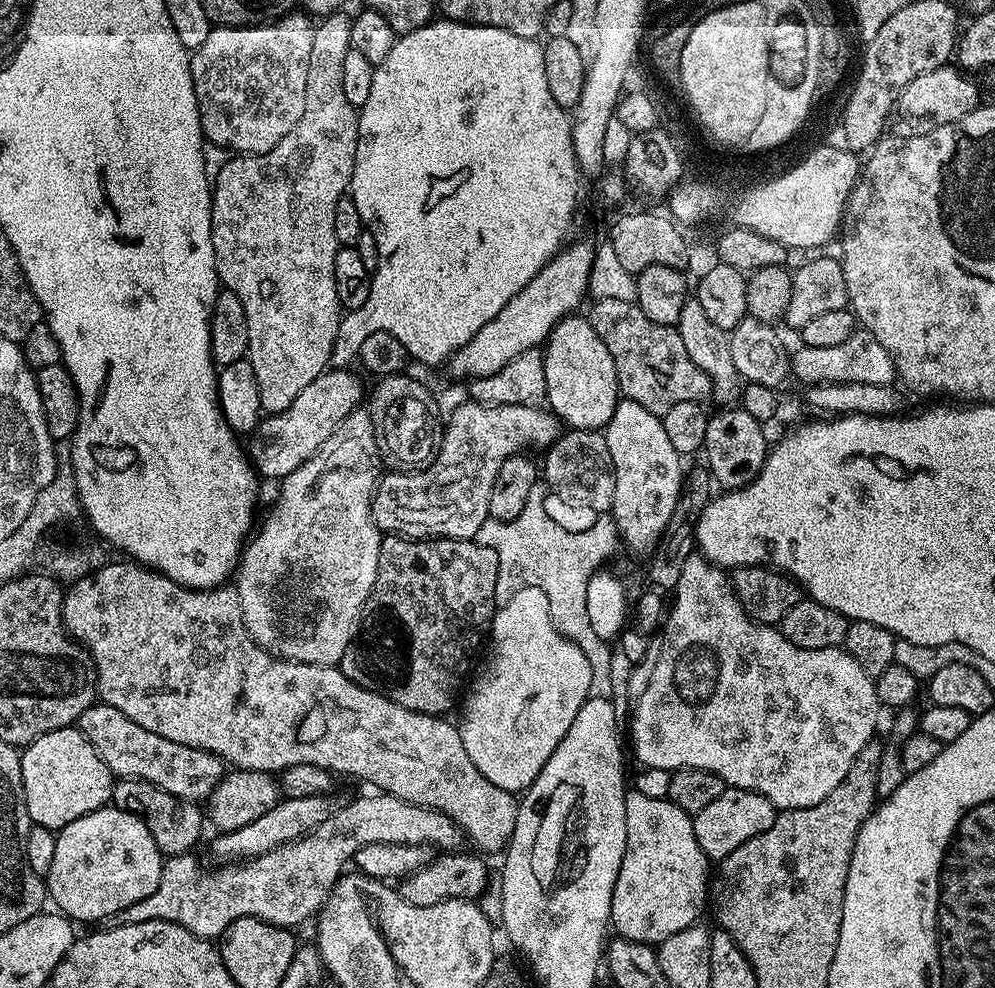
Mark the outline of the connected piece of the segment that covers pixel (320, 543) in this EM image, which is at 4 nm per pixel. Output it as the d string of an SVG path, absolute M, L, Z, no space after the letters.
M357 410L350 413L340 423L338 430L334 430L334 434L330 434L330 438L326 438L326 442L322 442L320 449L306 462L302 462L302 466L298 466L298 470L294 470L279 481L280 493L276 496L276 505L273 506L272 513L269 514L268 521L265 522L260 533L258 530L247 541L240 557L240 563L234 573L234 587L238 594L244 625L252 636L253 642L260 648L265 648L267 652L271 652L273 656L279 656L281 660L292 660L295 664L339 665L342 654L346 654L348 647L357 639L360 613L364 610L364 604L374 586L374 578L378 574L378 554L380 553L382 533L372 517L372 496L376 492L376 485L381 475L382 461L378 442L374 438L372 416L367 410Z

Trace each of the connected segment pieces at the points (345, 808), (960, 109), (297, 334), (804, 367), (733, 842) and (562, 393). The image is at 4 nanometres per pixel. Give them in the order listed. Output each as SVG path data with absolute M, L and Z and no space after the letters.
M372 794L376 796L360 796L357 800L352 800L349 804L344 804L340 809L333 811L327 818L326 822L322 822L318 827L308 835L300 837L299 840L292 841L291 844L283 844L274 850L270 850L261 856L253 856L245 859L243 862L228 862L223 866L224 868L216 868L213 872L207 872L198 861L195 860L195 855L185 854L182 856L170 856L164 861L164 869L162 870L162 878L158 878L158 890L154 890L154 894L150 894L150 898L142 898L142 902L134 902L134 906L130 906L124 912L121 912L118 920L122 924L133 924L134 922L150 922L151 920L165 920L166 922L174 922L178 926L182 926L186 930L190 930L196 936L205 938L219 938L224 935L225 930L230 926L230 922L234 922L243 916L250 918L258 918L265 920L271 924L276 924L280 928L289 930L295 929L295 924L304 924L313 919L323 908L324 903L328 901L328 895L332 892L337 880L340 879L342 873L345 871L344 863L351 861L358 850L362 850L362 846L370 846L371 844L419 844L421 846L429 846L433 844L434 847L440 848L436 850L456 850L461 847L462 833L460 827L451 820L446 814L436 812L432 808L423 808L417 804L406 802L402 798L394 798L387 794Z
M956 66L935 68L918 74L918 78L914 78L914 82L910 82L910 86L906 86L906 90L902 90L898 98L896 113L890 124L891 131L897 136L926 134L971 112L978 104L976 88L963 75L967 76Z
M341 10L338 12L330 12L323 17L314 27L314 43L310 50L310 74L306 74L306 110L302 110L302 118L298 118L298 122L294 126L294 130L290 130L290 134L286 138L282 138L282 142L278 142L278 146L274 146L268 152L259 154L236 154L228 159L226 166L222 166L222 174L218 174L215 185L212 189L212 241L214 242L214 262L216 263L216 277L220 279L221 285L227 291L238 294L238 302L242 302L242 310L246 310L246 330L248 331L248 355L246 357L247 367L252 370L252 378L254 381L255 391L258 393L258 404L265 409L265 413L271 414L286 410L286 406L290 406L290 402L294 402L294 398L298 398L298 394L302 394L302 390L306 390L306 386L310 386L310 382L314 382L314 378L318 378L318 374L322 374L328 367L332 358L332 347L334 346L334 338L338 334L338 326L342 309L338 302L338 290L334 290L334 254L338 247L334 234L334 212L335 204L338 203L341 197L349 191L352 183L352 175L354 174L354 158L356 157L356 147L358 146L358 110L354 106L350 106L350 102L346 102L346 93L342 90L342 62L346 59L346 54L350 51L352 43L350 42L350 26L352 25L352 16L347 11Z
M858 330L838 346L800 346L790 356L790 372L801 380L801 385L845 384L846 382L870 382L892 384L897 379L896 367L886 354L886 349L874 334Z
M728 786L721 796L710 802L710 806L692 816L694 838L698 838L698 846L702 846L709 861L719 862L734 850L738 850L742 842L750 842L750 838L770 830L777 811L778 809L762 794Z
M587 315L563 316L554 326L543 345L544 395L547 407L561 425L569 429L603 430L608 427L618 401L621 399L614 358L606 350L606 342L594 334Z

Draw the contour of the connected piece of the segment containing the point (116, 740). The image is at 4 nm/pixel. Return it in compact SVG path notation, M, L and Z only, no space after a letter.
M94 702L82 710L78 727L90 746L94 746L98 758L106 762L113 777L145 780L183 800L207 801L218 782L226 775L224 761L214 754L170 742L170 738L162 738L162 734L150 734L150 730L138 726L138 722L130 722L122 710L114 710L114 706L103 702Z

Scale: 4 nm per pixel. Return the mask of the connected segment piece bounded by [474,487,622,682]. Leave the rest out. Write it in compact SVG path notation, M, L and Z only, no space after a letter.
M539 487L530 490L530 498L526 502L526 510L518 514L518 518L513 520L493 520L489 518L487 522L478 530L474 537L476 543L494 550L498 554L501 573L505 577L517 576L520 582L527 582L529 585L541 588L546 594L548 605L552 611L552 621L557 632L565 640L574 642L582 650L582 654L588 656L592 679L596 682L607 681L608 678L608 661L610 659L609 645L601 640L598 634L594 634L594 626L590 626L590 614L586 614L586 586L594 573L601 571L604 564L616 552L616 547L621 547L621 538L616 530L616 521L611 515L600 514L595 517L596 520L589 528L584 528L581 532L571 532L568 528L563 528L560 524L555 524L548 517L548 512L544 509L544 504L540 501Z

